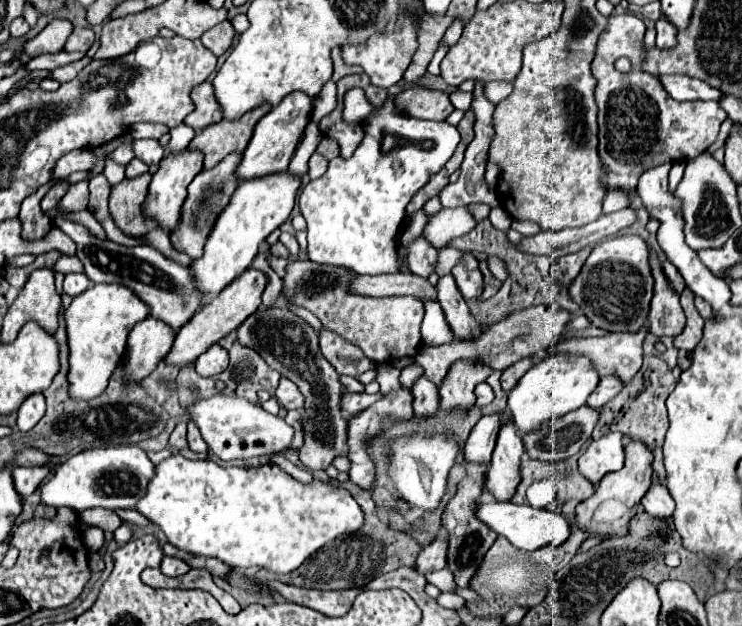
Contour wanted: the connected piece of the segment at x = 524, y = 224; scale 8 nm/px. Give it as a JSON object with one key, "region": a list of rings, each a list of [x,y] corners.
{"region":[[[512,221],[512,229],[516,229],[520,235],[536,235],[540,233],[542,229],[538,229],[538,225],[530,223],[530,221]]]}

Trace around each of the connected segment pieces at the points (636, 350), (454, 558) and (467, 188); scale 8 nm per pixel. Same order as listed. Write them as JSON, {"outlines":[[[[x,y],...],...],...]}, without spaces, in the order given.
{"outlines":[[[[648,327],[638,333],[608,333],[604,337],[566,339],[556,345],[562,353],[574,353],[574,343],[584,343],[582,351],[592,359],[600,377],[614,375],[622,383],[628,383],[642,367],[642,341],[648,335]]],[[[462,463],[466,469],[466,477],[458,483],[458,493],[446,503],[446,509],[442,513],[442,527],[446,527],[448,537],[450,537],[450,549],[448,549],[448,567],[454,573],[454,581],[458,587],[468,587],[470,579],[474,577],[478,565],[482,563],[484,553],[490,549],[490,545],[496,539],[496,533],[482,525],[482,521],[478,521],[474,509],[480,503],[482,497],[482,483],[484,483],[484,475],[486,475],[486,465],[482,463]]],[[[476,83],[472,111],[476,115],[476,121],[474,121],[476,135],[474,135],[472,143],[468,145],[468,149],[466,149],[466,155],[464,155],[464,161],[462,161],[462,167],[460,167],[458,181],[452,183],[452,185],[446,185],[444,191],[440,193],[440,205],[442,207],[456,207],[456,205],[466,205],[466,203],[488,203],[490,207],[498,207],[500,205],[500,201],[496,199],[496,194],[490,193],[490,189],[486,185],[486,179],[484,179],[484,167],[486,167],[486,161],[488,161],[488,145],[490,145],[492,137],[494,137],[494,129],[492,129],[494,105],[484,97],[482,83]]]]}

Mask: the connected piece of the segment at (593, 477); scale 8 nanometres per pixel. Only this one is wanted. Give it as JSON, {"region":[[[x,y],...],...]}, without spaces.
{"region":[[[610,433],[600,437],[598,441],[592,441],[578,459],[578,471],[592,485],[598,485],[606,473],[618,471],[622,465],[624,465],[622,433]]]}

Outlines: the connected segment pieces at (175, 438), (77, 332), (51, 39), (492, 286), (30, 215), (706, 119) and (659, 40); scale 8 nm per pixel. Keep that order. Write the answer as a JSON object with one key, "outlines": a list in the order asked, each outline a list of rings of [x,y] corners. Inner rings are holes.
{"outlines":[[[[184,421],[178,423],[176,429],[172,431],[172,435],[170,435],[170,445],[172,445],[176,451],[188,447],[188,443],[186,443],[186,423],[184,423]]],[[[90,285],[84,293],[72,299],[66,309],[68,347],[70,347],[70,397],[92,399],[108,385],[110,375],[118,367],[130,329],[150,315],[150,307],[124,285]]],[[[54,19],[40,35],[36,35],[34,39],[30,39],[26,45],[24,45],[24,51],[28,57],[36,57],[38,51],[62,51],[64,49],[64,43],[68,39],[72,31],[72,23],[66,21],[66,19]]],[[[486,260],[479,262],[479,268],[482,269],[482,273],[484,273],[484,291],[482,291],[482,297],[480,297],[480,299],[490,299],[492,295],[498,293],[498,289],[502,287],[502,283],[490,273]]],[[[50,183],[42,185],[36,193],[26,197],[26,201],[22,201],[18,219],[22,221],[22,235],[26,237],[26,241],[34,241],[38,237],[44,237],[50,231],[50,219],[40,209],[40,199],[46,195],[48,189],[50,189]]],[[[610,15],[608,25],[598,41],[598,51],[592,61],[592,75],[596,77],[596,105],[598,105],[598,155],[602,157],[602,165],[606,169],[606,175],[602,177],[602,185],[606,191],[620,189],[620,191],[634,191],[638,185],[640,175],[646,169],[658,167],[662,163],[676,163],[676,161],[688,161],[704,153],[718,137],[718,129],[726,119],[726,111],[720,109],[718,101],[674,101],[666,91],[662,91],[662,85],[658,79],[650,73],[640,71],[642,63],[642,39],[644,39],[644,21],[634,15]],[[618,57],[630,57],[634,63],[634,69],[624,75],[614,69],[614,61]]],[[[660,17],[656,21],[656,47],[660,49],[670,49],[676,45],[676,27],[672,23],[668,23],[664,17]]]]}

